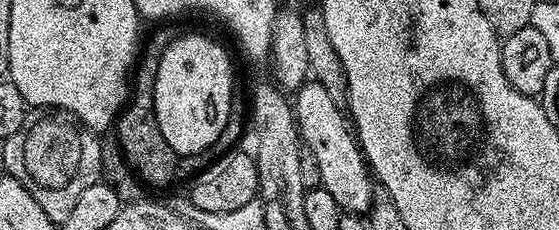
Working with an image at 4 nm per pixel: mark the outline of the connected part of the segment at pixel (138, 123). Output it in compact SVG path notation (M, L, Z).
M157 29L153 34L148 34L143 48L139 53L139 65L149 69L147 73L134 72L131 77L131 92L121 110L117 114L115 130L117 129L117 145L121 148L121 153L125 156L125 161L137 172L137 177L141 181L146 181L149 185L161 189L164 185L169 185L173 181L173 176L177 173L177 164L181 164L181 169L188 175L201 173L211 163L215 163L224 153L230 152L233 145L241 137L241 132L247 129L247 101L241 95L234 96L231 103L231 115L227 119L227 127L223 127L223 135L219 135L217 142L207 151L196 153L190 157L179 158L175 151L167 144L167 139L163 139L163 131L159 131L159 119L155 119L155 72L159 67L159 59L163 51L168 47L171 40L170 34L165 34L163 30Z

